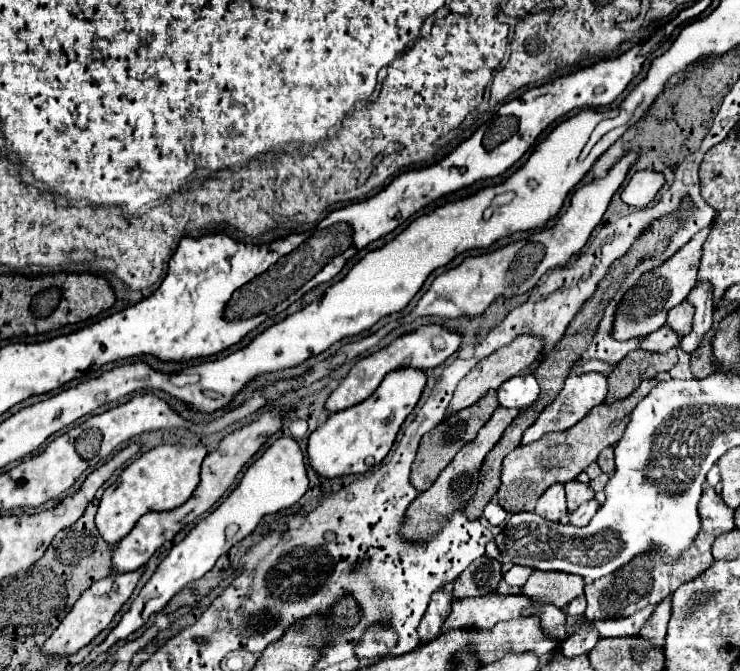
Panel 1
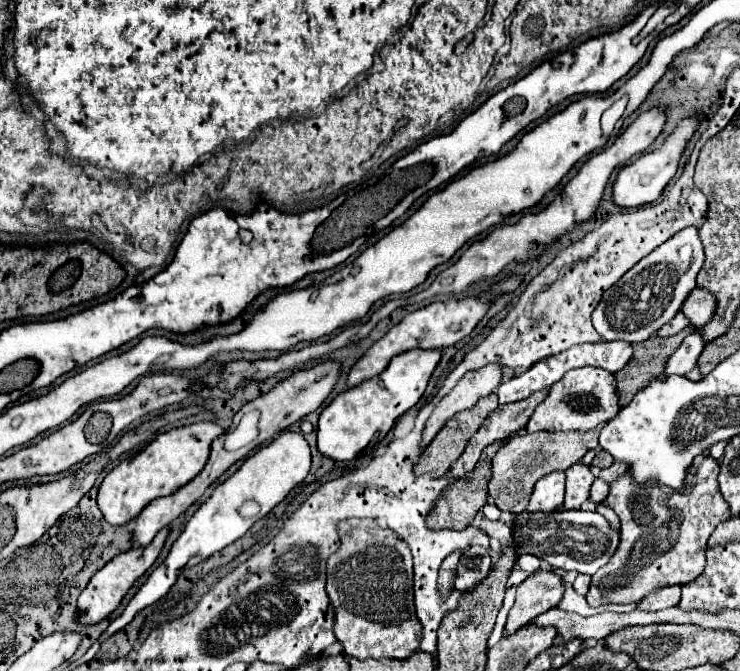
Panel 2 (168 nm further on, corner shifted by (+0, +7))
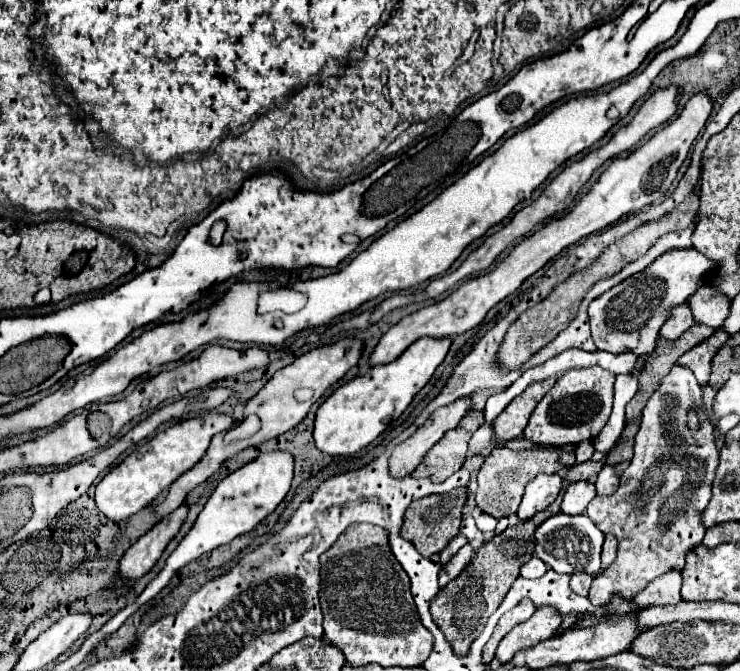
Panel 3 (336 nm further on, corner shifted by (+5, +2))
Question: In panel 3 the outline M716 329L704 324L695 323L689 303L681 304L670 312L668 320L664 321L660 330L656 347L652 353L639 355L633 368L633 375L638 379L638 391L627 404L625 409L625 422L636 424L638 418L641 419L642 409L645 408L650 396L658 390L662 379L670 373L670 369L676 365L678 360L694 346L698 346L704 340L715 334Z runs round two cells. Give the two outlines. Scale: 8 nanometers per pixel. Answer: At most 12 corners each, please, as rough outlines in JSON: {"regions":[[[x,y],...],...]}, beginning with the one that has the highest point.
{"regions":[[[689,303],[670,312],[659,335],[677,340],[695,323]],[[694,323],[677,340],[659,336],[633,368],[638,391],[625,422],[636,424],[648,399],[680,357],[715,328]]]}

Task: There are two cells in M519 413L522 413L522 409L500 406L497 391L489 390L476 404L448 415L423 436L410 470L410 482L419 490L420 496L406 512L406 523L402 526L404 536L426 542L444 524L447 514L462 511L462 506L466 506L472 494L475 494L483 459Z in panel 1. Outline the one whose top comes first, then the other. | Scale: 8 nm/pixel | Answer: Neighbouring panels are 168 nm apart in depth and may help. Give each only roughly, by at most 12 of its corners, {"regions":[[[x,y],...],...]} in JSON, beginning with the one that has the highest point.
{"regions":[[[497,391],[448,415],[419,443],[410,470],[420,493],[498,406]],[[498,406],[406,512],[426,542],[475,494],[483,459],[522,409]]]}

